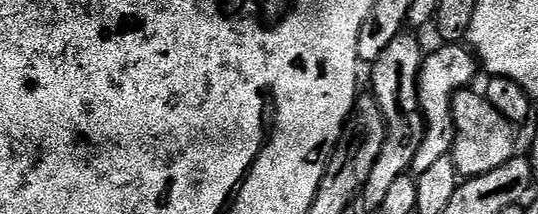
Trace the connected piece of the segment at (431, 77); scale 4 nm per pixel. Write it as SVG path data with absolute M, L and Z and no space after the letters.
M446 42L434 53L427 55L422 62L422 70L418 79L418 97L422 107L422 117L426 119L424 142L420 142L420 150L416 150L414 167L415 177L424 174L440 158L451 155L456 138L456 97L463 91L466 79L470 76L470 63L475 63L476 56L465 43Z

